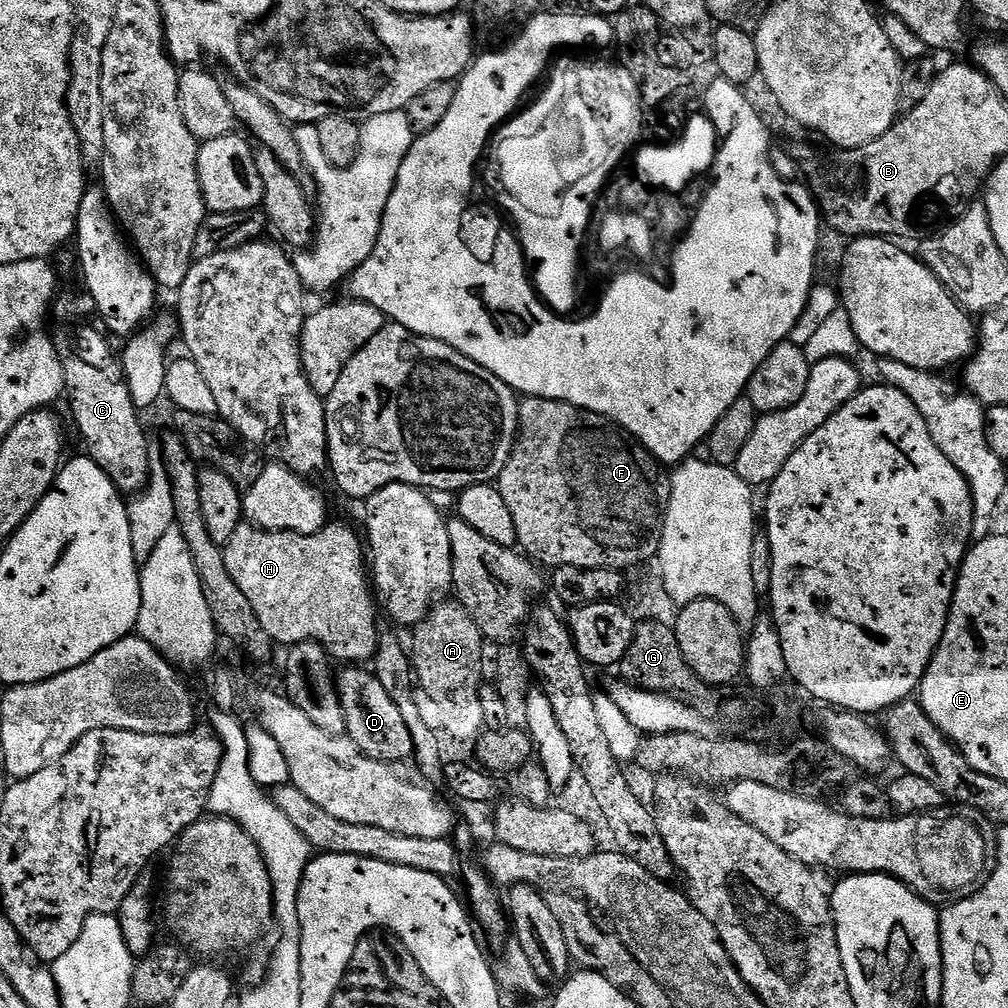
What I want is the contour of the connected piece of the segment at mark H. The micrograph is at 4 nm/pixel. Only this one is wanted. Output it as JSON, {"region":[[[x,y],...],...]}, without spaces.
{"region":[[[242,522],[230,542],[223,545],[226,570],[230,570],[230,578],[246,594],[258,622],[277,645],[312,640],[337,661],[368,662],[378,647],[378,604],[366,571],[366,548],[354,529],[332,523],[325,523],[322,530],[307,536],[265,532]]]}

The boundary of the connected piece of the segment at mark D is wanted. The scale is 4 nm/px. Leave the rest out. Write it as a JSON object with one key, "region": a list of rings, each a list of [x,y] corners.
{"region":[[[344,666],[336,676],[336,692],[340,696],[340,705],[344,715],[344,732],[372,760],[380,760],[384,764],[411,761],[412,739],[406,721],[398,711],[398,706],[386,694],[382,682],[378,682],[375,671],[364,666]]]}

